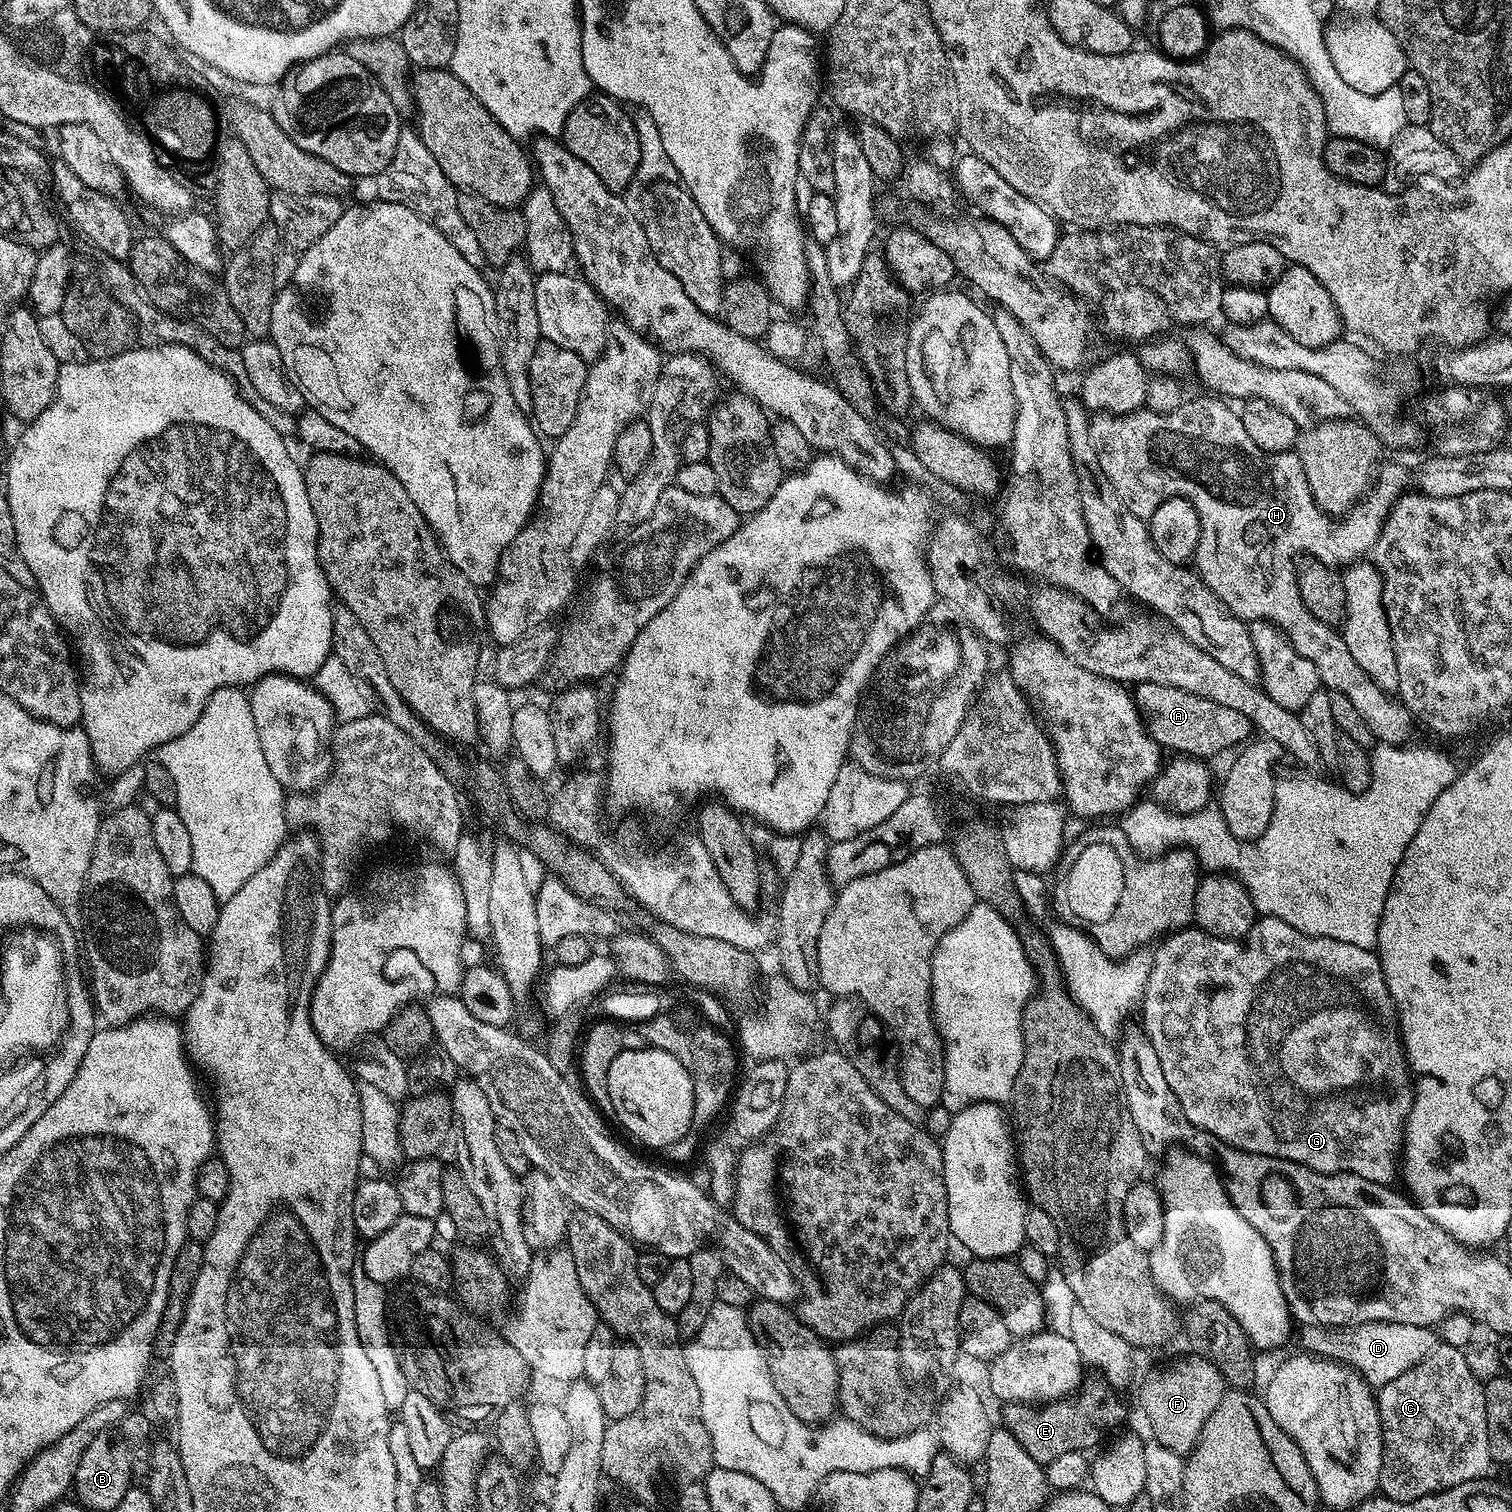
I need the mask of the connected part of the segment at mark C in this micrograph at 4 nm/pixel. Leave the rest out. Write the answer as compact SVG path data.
M1437 1343L1433 1351L1413 1369L1380 1386L1375 1397L1380 1415L1380 1433L1384 1439L1379 1491L1394 1502L1412 1502L1423 1495L1467 1486L1471 1480L1481 1479L1488 1464L1493 1463L1486 1430L1484 1384L1470 1372L1463 1351L1454 1345Z

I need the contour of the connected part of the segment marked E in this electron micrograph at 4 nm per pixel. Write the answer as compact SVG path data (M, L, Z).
M1093 1377L1085 1379L1076 1393L1059 1400L1041 1404L1016 1401L1005 1403L1002 1408L1004 1409L1001 1420L1003 1427L1014 1434L1014 1438L1021 1442L1022 1448L1033 1460L1045 1466L1066 1452L1088 1452L1088 1449L1094 1447L1108 1431L1114 1429L1126 1414L1123 1402L1116 1396L1117 1391L1101 1377Z

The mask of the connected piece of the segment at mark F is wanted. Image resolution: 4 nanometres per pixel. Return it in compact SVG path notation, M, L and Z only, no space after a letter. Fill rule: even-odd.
M1188 1354L1185 1360L1176 1360L1165 1368L1156 1368L1140 1384L1140 1408L1148 1419L1148 1428L1152 1431L1151 1439L1157 1444L1174 1450L1179 1456L1187 1457L1196 1448L1198 1438L1202 1434L1202 1426L1206 1426L1206 1418L1218 1410L1218 1402L1222 1402L1226 1391L1226 1381L1221 1372L1202 1356Z

